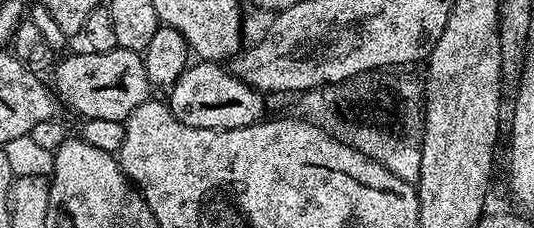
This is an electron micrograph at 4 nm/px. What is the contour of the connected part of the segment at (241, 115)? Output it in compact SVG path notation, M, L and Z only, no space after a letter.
M194 61L186 65L176 82L168 87L167 105L177 119L191 128L234 130L253 126L262 121L266 99L260 90L243 84L224 65L216 62Z

